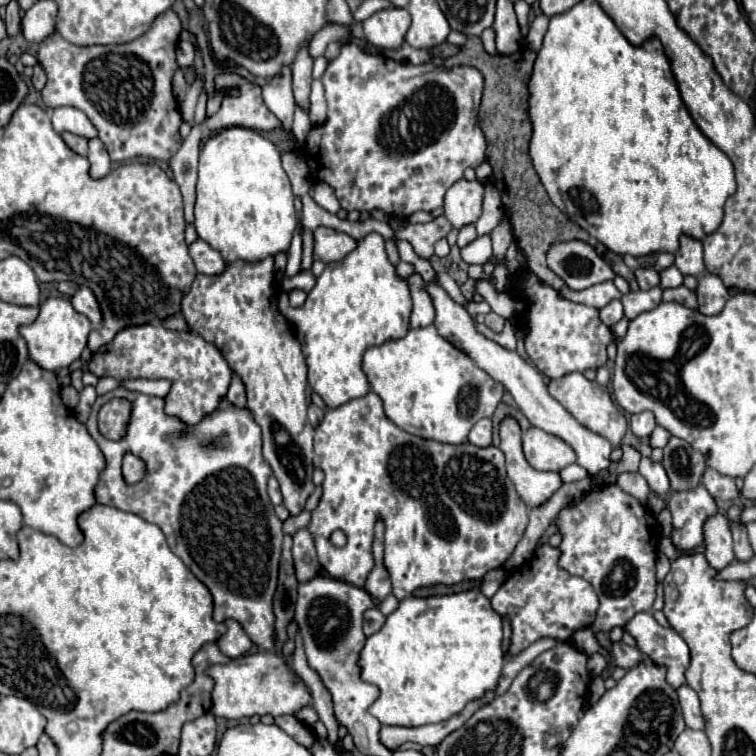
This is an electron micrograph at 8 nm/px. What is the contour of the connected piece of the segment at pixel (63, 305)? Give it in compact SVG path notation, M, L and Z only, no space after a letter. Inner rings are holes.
M48 298L42 306L40 306L40 314L38 318L28 324L28 326L20 326L20 334L24 336L26 344L28 344L28 352L30 358L44 370L60 370L70 366L74 360L80 358L82 350L86 348L86 340L90 334L92 326L88 318L82 318L82 314L78 314L72 306L68 298Z

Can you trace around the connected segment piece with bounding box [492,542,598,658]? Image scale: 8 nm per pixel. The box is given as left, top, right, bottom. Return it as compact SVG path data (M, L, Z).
M548 542L538 546L534 556L512 570L500 590L492 596L492 608L496 614L506 616L512 626L508 656L518 656L524 648L540 638L554 638L558 642L566 642L566 628L576 632L580 628L588 628L598 610L598 596L590 582L580 576L568 574L564 568L558 568L560 550L550 546Z

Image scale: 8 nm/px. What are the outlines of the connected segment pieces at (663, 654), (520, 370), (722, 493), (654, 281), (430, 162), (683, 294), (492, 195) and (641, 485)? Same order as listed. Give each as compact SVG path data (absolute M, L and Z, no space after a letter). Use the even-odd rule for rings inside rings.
M638 612L626 622L624 630L634 636L636 646L648 660L668 668L668 684L672 688L686 684L684 672L690 664L690 650L672 628L660 626L650 612Z
M426 282L426 292L430 294L432 298L432 306L436 310L436 318L434 318L434 326L438 328L438 334L442 338L446 338L450 344L454 344L458 350L462 350L464 354L468 354L482 370L486 370L496 382L504 384L504 388L512 394L514 402L518 404L520 412L530 420L532 426L538 426L558 438L562 438L564 442L568 442L574 452L578 454L578 464L582 468L586 468L590 474L596 474L610 464L610 452L612 452L612 444L602 438L600 434L594 434L590 430L586 430L574 416L568 414L568 410L558 402L554 400L550 394L548 394L548 388L542 380L542 374L530 364L526 362L516 350L508 350L500 344L496 344L494 340L486 338L484 334L480 334L476 330L476 324L474 324L474 318L460 306L456 304L442 286L434 284L434 282Z
M706 468L706 474L702 476L702 484L716 500L736 500L740 498L740 490L736 488L736 482L730 476L722 476L712 468Z
M638 268L638 270L634 270L634 274L636 274L640 290L650 290L650 288L658 286L658 272L656 270L652 270L652 268Z
M344 44L340 50L340 56L334 58L328 68L322 74L322 84L326 90L326 102L328 102L328 118L322 126L316 126L310 134L308 134L308 142L306 142L306 154L308 154L308 166L312 170L312 176L316 180L322 180L326 184L330 184L336 190L336 196L342 204L344 210L360 210L360 212L370 212L374 208L386 212L388 216L394 218L408 218L410 214L418 212L418 210L426 210L432 212L434 208L442 206L444 202L444 194L446 190L458 182L464 174L466 168L476 168L478 164L484 162L484 150L486 150L486 140L484 134L478 126L476 120L476 110L474 110L474 98L472 98L472 86L466 80L464 84L458 84L452 78L452 72L448 68L436 68L430 70L430 64L408 64L408 62L398 62L398 60L390 60L386 56L374 56L374 54L366 54L362 52L356 44Z
M678 286L678 288L668 288L664 290L664 300L666 302L678 302L686 308L692 308L696 310L698 308L698 302L696 302L696 294L692 290L688 290L686 286Z
M488 184L486 194L484 194L484 210L482 216L476 222L478 234L490 234L502 220L502 202L500 202L500 194L498 190Z
M624 472L624 474L620 474L620 476L618 476L618 486L620 486L624 492L632 494L632 496L634 496L636 500L640 500L642 504L648 502L650 488L648 488L646 480L644 480L638 472L634 472L634 474Z

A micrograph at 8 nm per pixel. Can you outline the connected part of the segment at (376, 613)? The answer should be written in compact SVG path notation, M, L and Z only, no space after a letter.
M378 608L368 610L368 612L364 614L364 634L366 634L366 636L376 634L376 632L384 626L384 620L386 620L386 616L384 616Z

